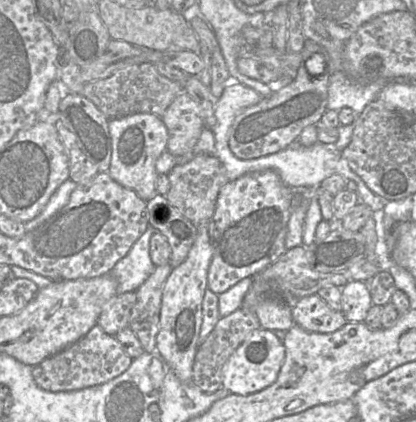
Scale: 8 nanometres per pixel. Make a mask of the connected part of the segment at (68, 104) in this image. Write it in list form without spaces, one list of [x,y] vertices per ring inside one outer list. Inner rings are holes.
[[[67,92],[59,105],[61,120],[74,134],[78,147],[97,166],[99,172],[106,172],[110,166],[112,143],[108,119],[88,98],[81,93]]]

